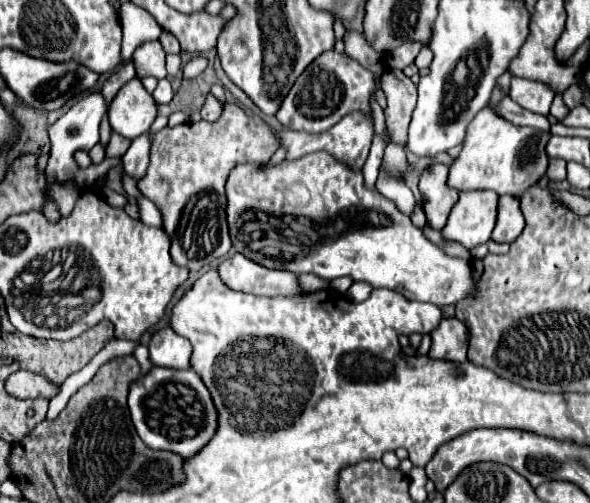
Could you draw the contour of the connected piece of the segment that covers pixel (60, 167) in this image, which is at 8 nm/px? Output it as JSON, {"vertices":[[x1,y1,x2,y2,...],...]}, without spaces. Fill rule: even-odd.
{"vertices":[[91,92,83,100,75,102,67,114,63,114,53,126,49,126,51,138,51,158,47,164,49,180,73,180,79,186,91,186,99,176,106,176,109,169,121,163,120,158,106,158,101,164,91,165,87,170,79,170,73,154,77,150,91,150,99,142,99,126,107,112,107,102,101,92]]}

